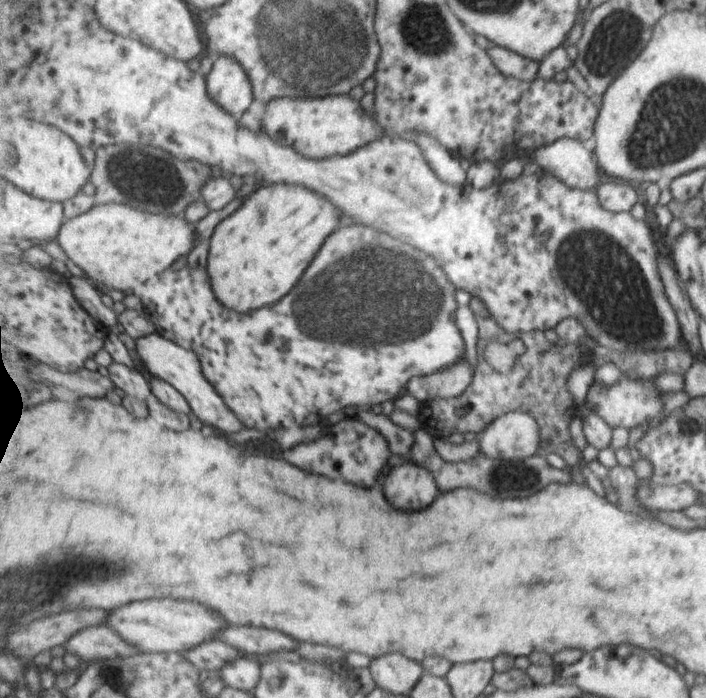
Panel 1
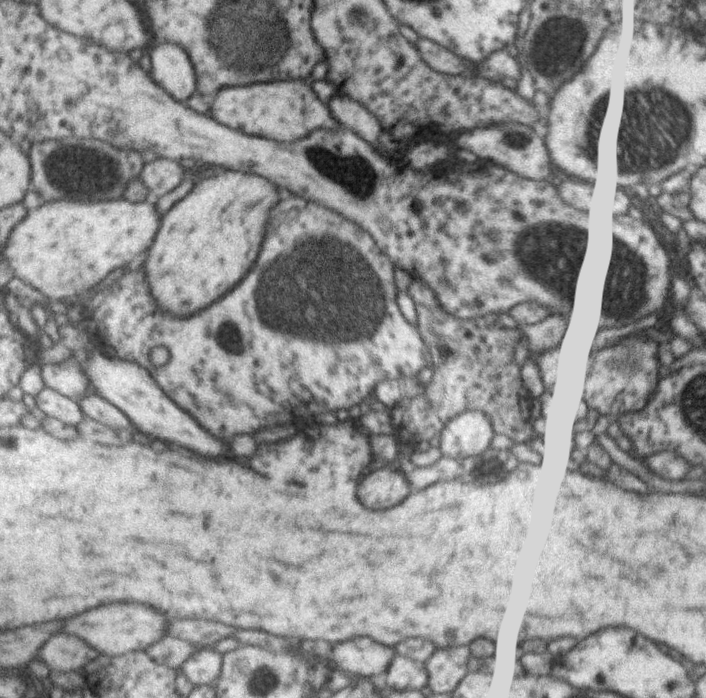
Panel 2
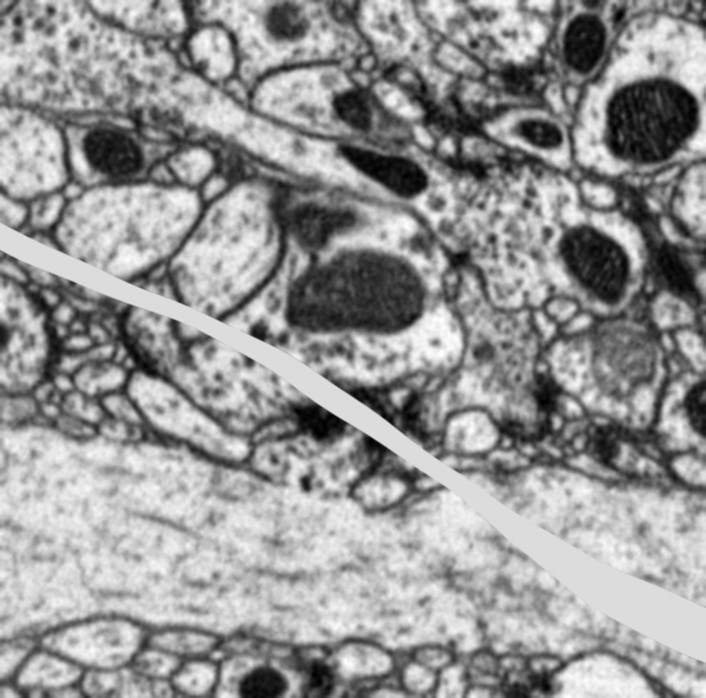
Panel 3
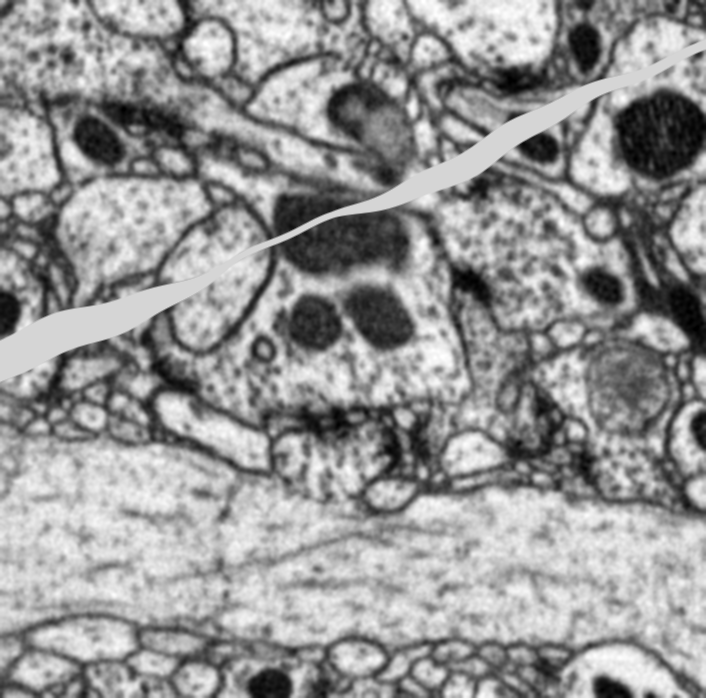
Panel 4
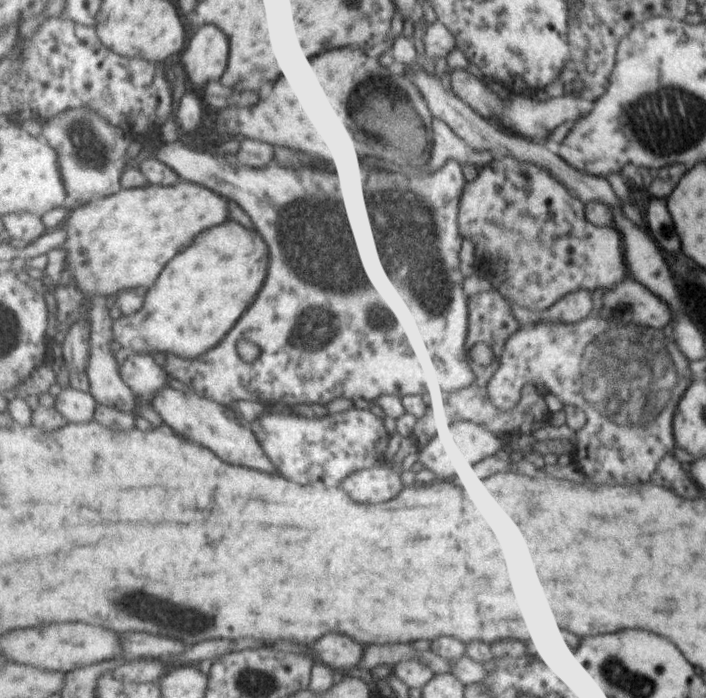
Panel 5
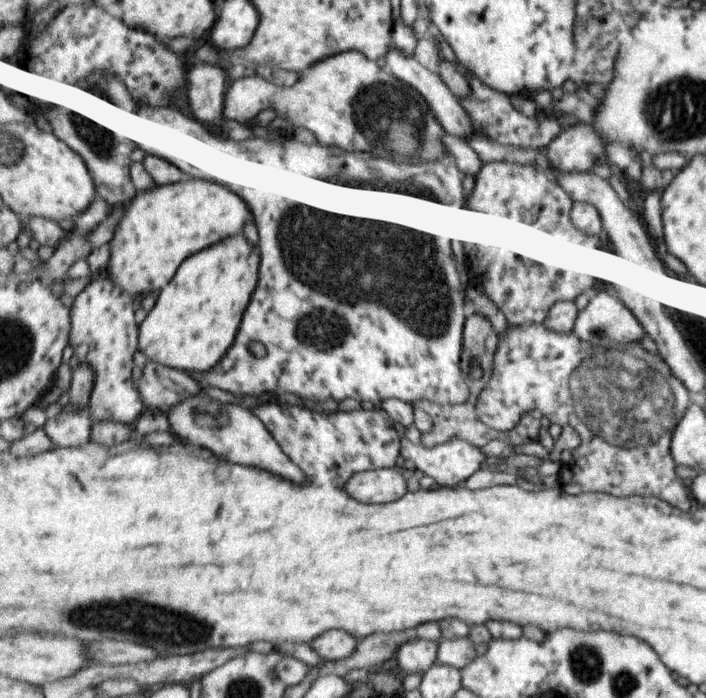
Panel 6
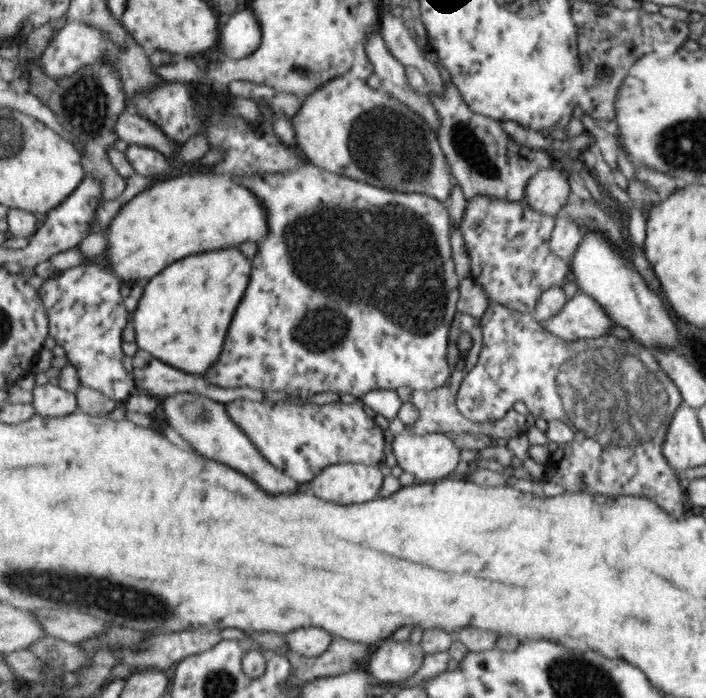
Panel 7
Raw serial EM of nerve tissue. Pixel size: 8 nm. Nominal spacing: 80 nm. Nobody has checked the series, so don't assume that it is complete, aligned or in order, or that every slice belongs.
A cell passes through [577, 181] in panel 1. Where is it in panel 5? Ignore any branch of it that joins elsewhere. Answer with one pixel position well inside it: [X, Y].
[533, 119]

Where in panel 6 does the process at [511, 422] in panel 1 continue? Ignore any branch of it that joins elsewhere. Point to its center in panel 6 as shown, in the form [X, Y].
[450, 465]

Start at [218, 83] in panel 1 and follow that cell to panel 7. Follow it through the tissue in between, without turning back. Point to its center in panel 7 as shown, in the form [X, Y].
[241, 37]

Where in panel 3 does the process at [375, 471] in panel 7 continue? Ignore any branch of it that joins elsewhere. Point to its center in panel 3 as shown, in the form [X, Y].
[380, 492]

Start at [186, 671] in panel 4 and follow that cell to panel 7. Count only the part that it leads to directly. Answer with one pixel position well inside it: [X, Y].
[145, 688]

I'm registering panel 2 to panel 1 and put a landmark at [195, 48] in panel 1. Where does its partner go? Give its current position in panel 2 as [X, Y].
[129, 40]

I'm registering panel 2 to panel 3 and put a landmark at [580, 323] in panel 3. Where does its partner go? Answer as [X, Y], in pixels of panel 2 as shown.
[560, 321]

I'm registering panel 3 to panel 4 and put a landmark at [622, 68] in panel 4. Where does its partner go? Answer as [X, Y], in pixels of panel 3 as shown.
[627, 67]

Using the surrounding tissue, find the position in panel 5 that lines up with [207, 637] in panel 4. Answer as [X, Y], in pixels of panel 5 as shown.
[201, 635]

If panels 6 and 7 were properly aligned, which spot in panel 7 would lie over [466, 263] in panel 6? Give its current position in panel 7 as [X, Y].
[456, 262]

